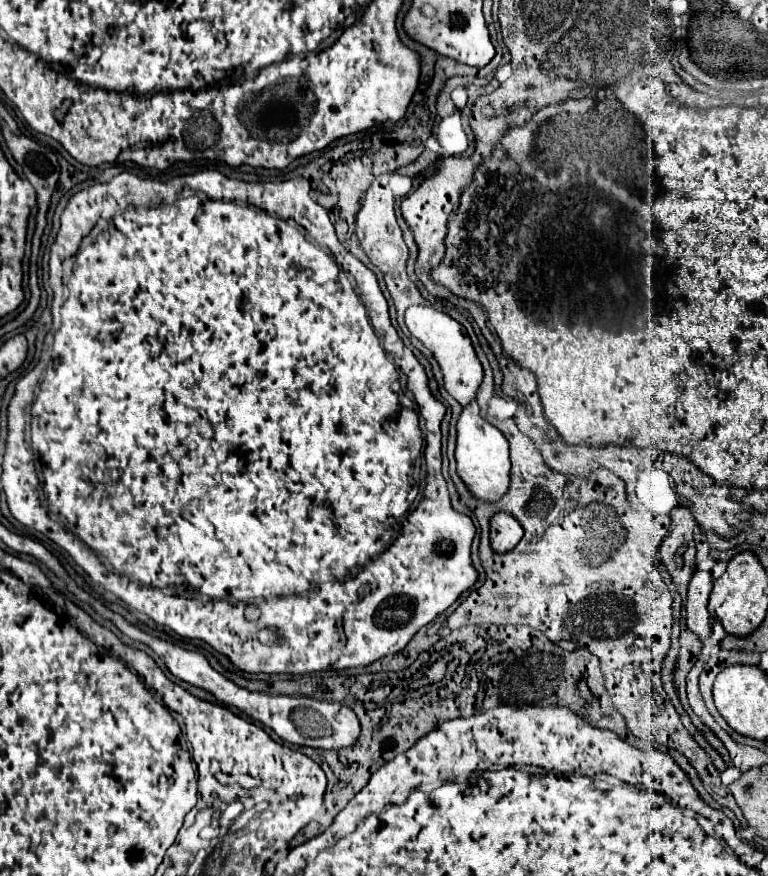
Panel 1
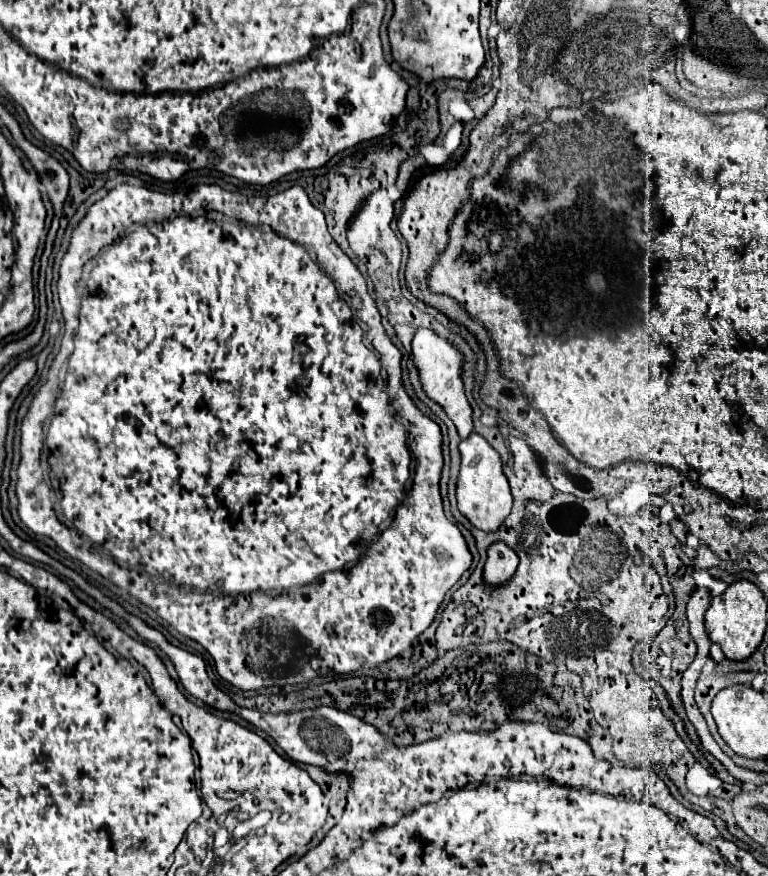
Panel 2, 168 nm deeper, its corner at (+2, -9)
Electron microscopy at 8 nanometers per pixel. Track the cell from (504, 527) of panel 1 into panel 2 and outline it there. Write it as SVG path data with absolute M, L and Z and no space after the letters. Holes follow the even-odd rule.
M495 542L487 550L487 562L483 568L485 588L497 588L509 582L517 570L517 554L503 542Z

